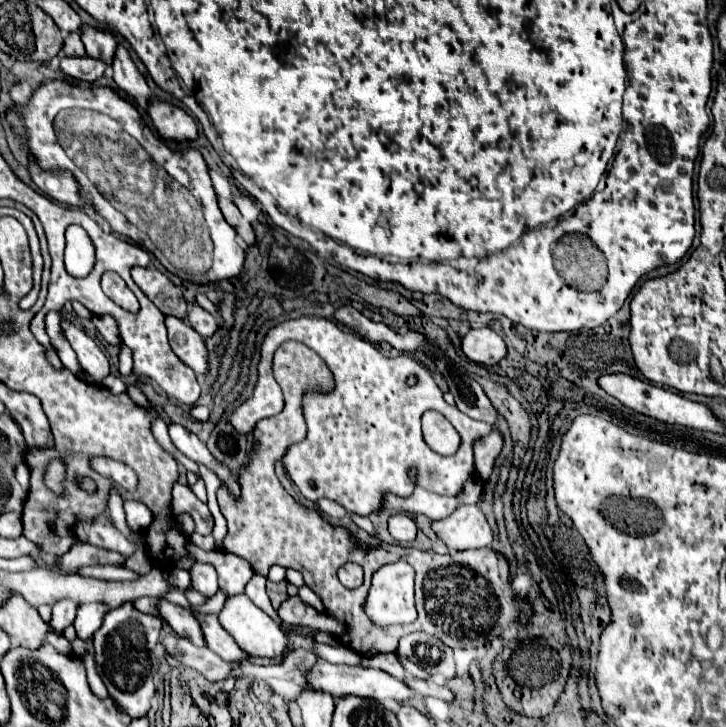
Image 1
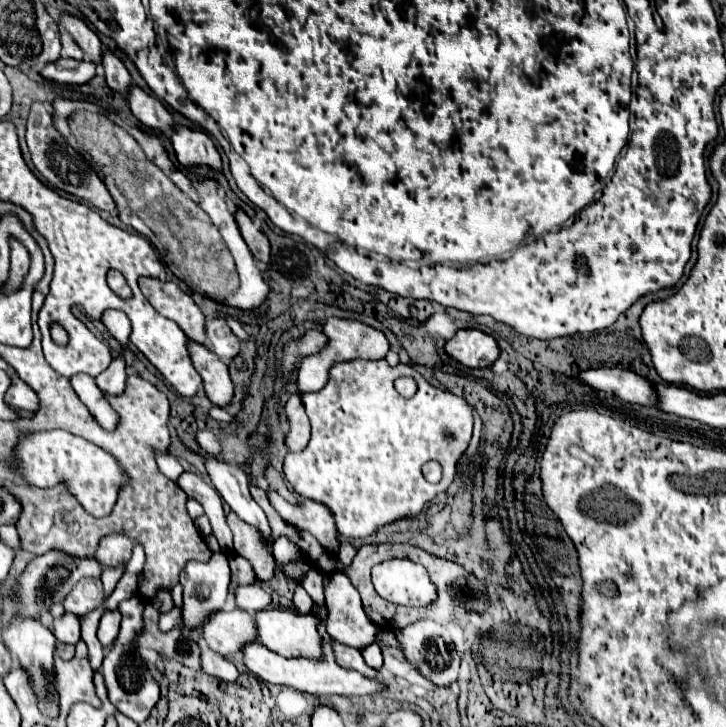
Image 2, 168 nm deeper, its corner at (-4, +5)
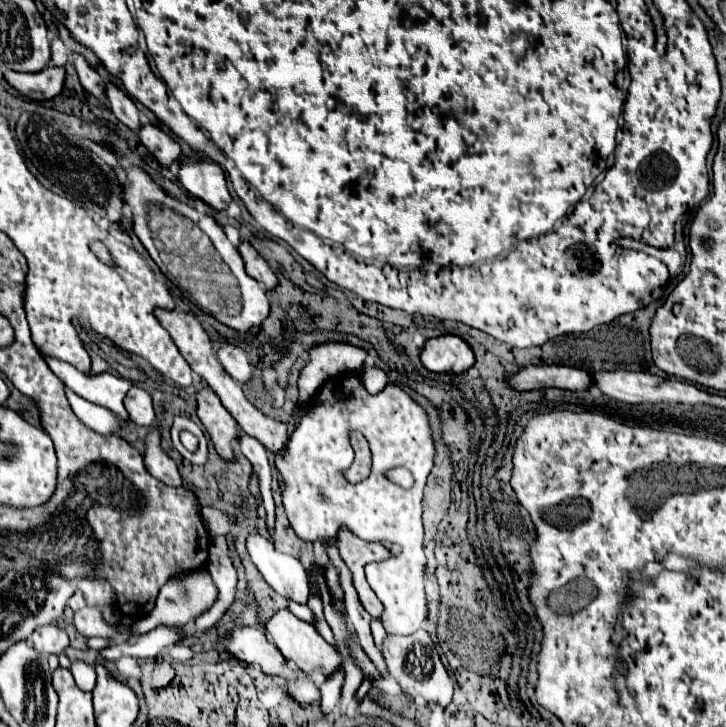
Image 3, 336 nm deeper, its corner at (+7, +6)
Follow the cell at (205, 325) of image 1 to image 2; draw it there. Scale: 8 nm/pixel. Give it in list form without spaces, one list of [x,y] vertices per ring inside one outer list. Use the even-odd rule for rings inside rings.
[[[214,317],[206,321],[206,335],[212,343],[212,351],[224,361],[230,363],[232,359],[236,359],[240,355],[240,341],[236,339],[236,335],[230,331],[230,327],[226,325],[224,319]]]

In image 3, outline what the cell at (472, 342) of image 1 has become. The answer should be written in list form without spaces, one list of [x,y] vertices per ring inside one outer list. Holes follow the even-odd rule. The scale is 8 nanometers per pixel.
[[[445,334],[429,338],[421,352],[421,362],[431,372],[463,374],[475,364],[473,348],[459,336]]]

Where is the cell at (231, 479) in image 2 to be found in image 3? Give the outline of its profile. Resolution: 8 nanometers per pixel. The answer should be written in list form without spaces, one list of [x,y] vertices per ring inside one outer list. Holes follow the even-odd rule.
[[[257,532],[247,534],[247,552],[261,576],[265,578],[265,582],[275,592],[299,604],[307,602],[307,574],[303,564],[295,556],[277,552],[273,542]]]

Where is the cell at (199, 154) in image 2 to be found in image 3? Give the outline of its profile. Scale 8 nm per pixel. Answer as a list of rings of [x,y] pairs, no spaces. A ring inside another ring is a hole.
[[[181,158],[179,182],[191,196],[201,198],[215,210],[225,210],[227,204],[231,202],[231,196],[225,184],[225,174],[213,162],[205,162],[205,160],[193,162],[189,158]]]

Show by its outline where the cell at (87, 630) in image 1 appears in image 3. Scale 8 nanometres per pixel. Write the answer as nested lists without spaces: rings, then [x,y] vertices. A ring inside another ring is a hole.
[[[75,660],[71,666],[71,674],[77,682],[77,686],[85,692],[91,692],[95,686],[95,668],[83,660]]]

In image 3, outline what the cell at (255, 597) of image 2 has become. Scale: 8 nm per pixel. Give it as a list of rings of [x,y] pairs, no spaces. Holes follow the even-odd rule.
[[[219,536],[219,538],[211,540],[207,568],[209,568],[209,574],[211,574],[215,586],[217,586],[217,600],[207,612],[203,612],[195,620],[195,630],[197,632],[203,632],[203,630],[215,626],[221,620],[221,616],[231,608],[231,604],[235,602],[237,574],[235,574],[233,562],[229,558],[225,536]]]

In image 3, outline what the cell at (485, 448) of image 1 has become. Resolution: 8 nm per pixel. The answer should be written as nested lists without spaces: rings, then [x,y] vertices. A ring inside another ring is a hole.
[[[323,342],[313,346],[309,352],[309,360],[303,364],[297,380],[297,404],[305,406],[317,390],[337,374],[361,372],[367,352],[359,346],[347,342]]]

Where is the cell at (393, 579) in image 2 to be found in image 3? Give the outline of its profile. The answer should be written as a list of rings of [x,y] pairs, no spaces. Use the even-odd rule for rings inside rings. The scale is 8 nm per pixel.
[[[343,374],[331,380],[329,388],[321,390],[305,406],[305,416],[291,434],[285,454],[275,458],[275,468],[285,482],[285,490],[281,492],[285,512],[303,542],[331,540],[341,528],[347,528],[367,542],[389,540],[401,546],[400,555],[385,562],[369,563],[364,568],[369,586],[385,606],[381,622],[389,634],[409,636],[427,618],[421,496],[433,464],[435,442],[427,410],[393,382],[379,394],[369,394],[359,374]],[[353,430],[367,436],[373,454],[371,474],[357,484],[345,478],[347,468],[353,464],[353,448],[349,444]],[[397,466],[413,474],[413,488],[405,490],[387,478],[387,470]]]

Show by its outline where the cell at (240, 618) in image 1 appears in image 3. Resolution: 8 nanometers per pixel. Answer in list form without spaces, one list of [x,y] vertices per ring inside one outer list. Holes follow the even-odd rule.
[[[279,610],[265,626],[267,636],[275,642],[275,646],[281,650],[283,658],[287,662],[297,664],[303,672],[311,674],[311,672],[321,672],[323,676],[329,676],[331,672],[335,672],[343,662],[341,656],[317,634],[317,630],[313,628],[313,624],[303,622],[299,618],[295,618],[289,610]]]

